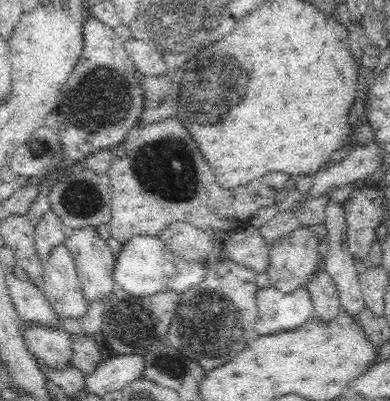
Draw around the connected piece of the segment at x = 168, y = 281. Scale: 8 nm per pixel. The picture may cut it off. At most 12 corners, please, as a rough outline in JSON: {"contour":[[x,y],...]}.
{"contour":[[132,237],[113,267],[134,297],[196,287],[212,261],[189,263],[158,237]]}

